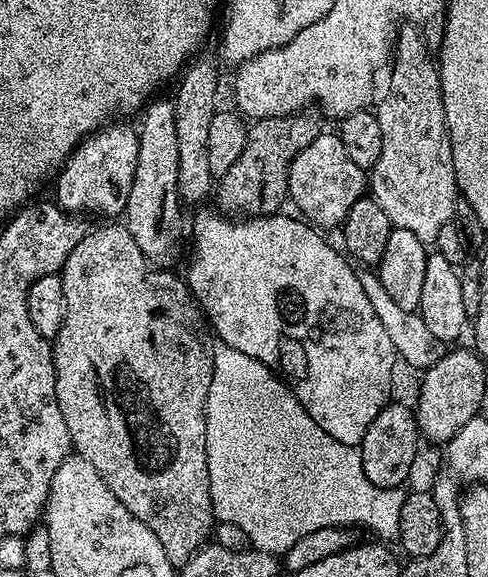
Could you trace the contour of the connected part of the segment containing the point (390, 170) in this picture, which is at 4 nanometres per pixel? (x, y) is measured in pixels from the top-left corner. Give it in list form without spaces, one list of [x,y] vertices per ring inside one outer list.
[[[411,23],[399,26],[394,38],[394,56],[391,58],[392,78],[388,81],[388,94],[375,106],[378,127],[382,127],[382,155],[370,171],[370,195],[386,211],[393,226],[411,231],[425,243],[435,242],[438,231],[453,220],[458,196],[454,155],[450,147],[448,120],[444,114],[444,96],[440,90],[440,71],[430,54],[430,46],[421,30]]]

